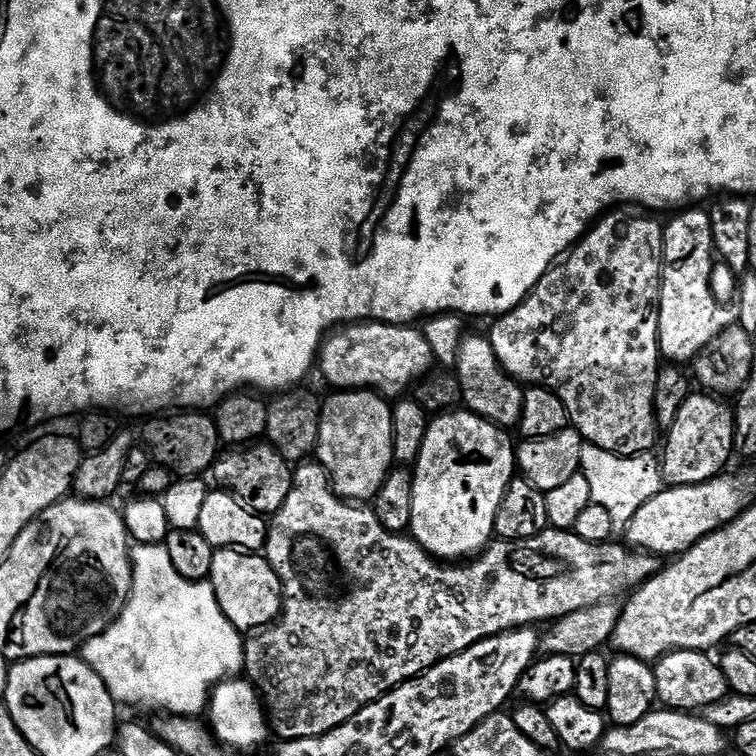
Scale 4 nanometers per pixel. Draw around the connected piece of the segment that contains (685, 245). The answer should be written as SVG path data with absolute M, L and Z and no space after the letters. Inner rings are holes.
M684 210L664 224L664 272L660 276L658 338L661 357L672 366L688 366L710 342L738 320L735 307L727 308L712 293L712 227L708 212Z

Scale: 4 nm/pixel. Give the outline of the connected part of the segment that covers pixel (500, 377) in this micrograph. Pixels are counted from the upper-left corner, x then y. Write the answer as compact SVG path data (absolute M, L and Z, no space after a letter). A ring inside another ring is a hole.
M465 335L456 359L454 375L460 381L460 398L467 411L505 430L515 429L519 425L525 389L500 365L498 354L494 354L494 346L487 335Z

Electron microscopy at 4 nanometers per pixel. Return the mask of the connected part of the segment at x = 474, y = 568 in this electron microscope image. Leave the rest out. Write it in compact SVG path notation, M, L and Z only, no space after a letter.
M319 462L301 463L295 469L292 478L290 498L286 498L284 505L271 517L268 540L262 549L274 574L278 574L280 579L284 611L280 613L277 623L257 631L245 643L244 672L247 679L255 684L256 691L260 693L270 721L271 731L275 735L277 732L281 741L321 736L342 726L342 722L354 718L354 714L358 714L358 710L362 710L366 705L372 704L388 692L393 692L399 684L415 680L423 672L429 672L438 662L456 656L486 638L497 636L503 632L511 632L513 628L541 626L540 624L544 623L547 625L549 622L560 620L566 614L574 614L574 610L586 610L590 606L601 604L603 600L623 597L639 588L641 584L645 584L660 571L661 557L653 556L651 552L625 546L623 543L621 543L622 545L616 543L591 544L578 538L575 531L549 526L544 532L539 532L529 540L493 539L492 543L471 562L464 562L459 566L442 566L441 561L430 555L417 540L412 539L411 535L386 530L386 526L382 526L382 522L376 517L375 511L371 507L361 506L359 503L349 502L337 496L332 491L332 483L328 481L327 472Z

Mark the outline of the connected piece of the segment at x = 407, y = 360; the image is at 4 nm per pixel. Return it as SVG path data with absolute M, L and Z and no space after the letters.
M361 322L341 327L325 339L318 357L318 372L336 390L367 390L385 398L400 398L433 371L430 342L416 326Z

